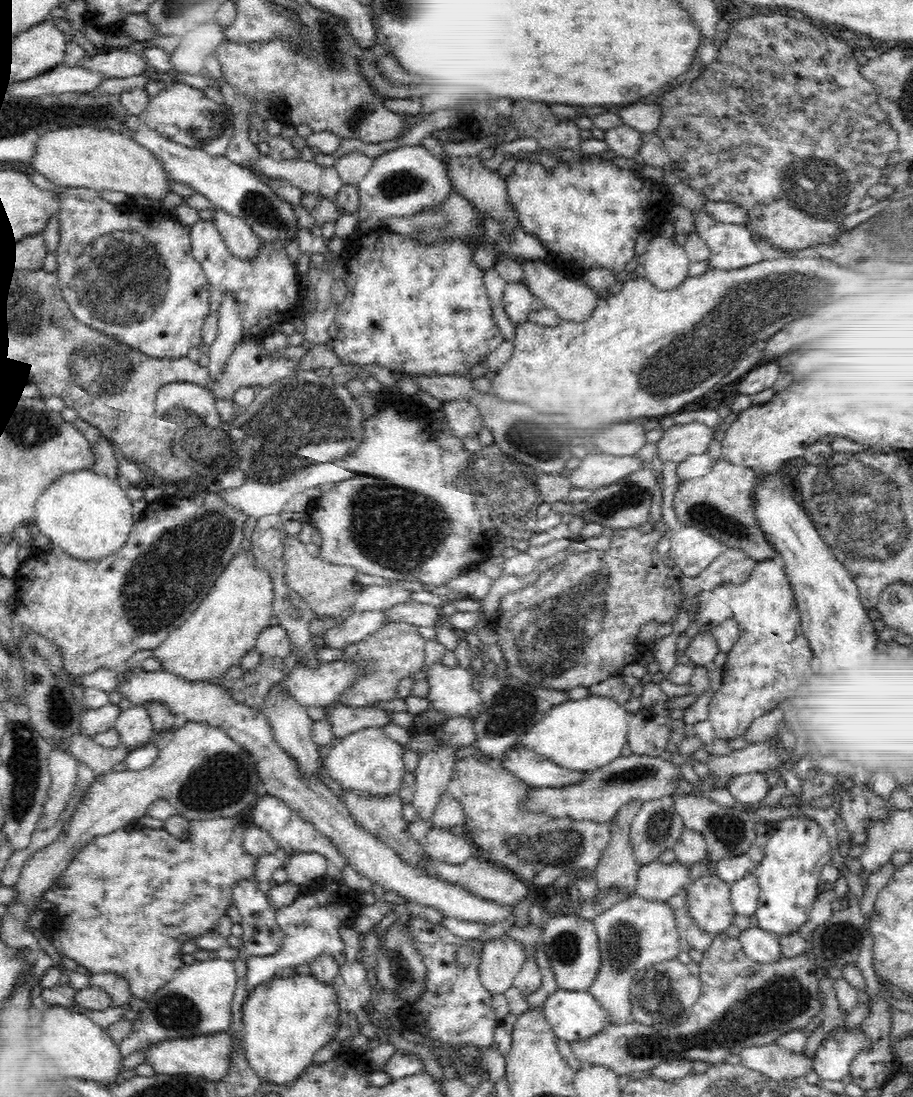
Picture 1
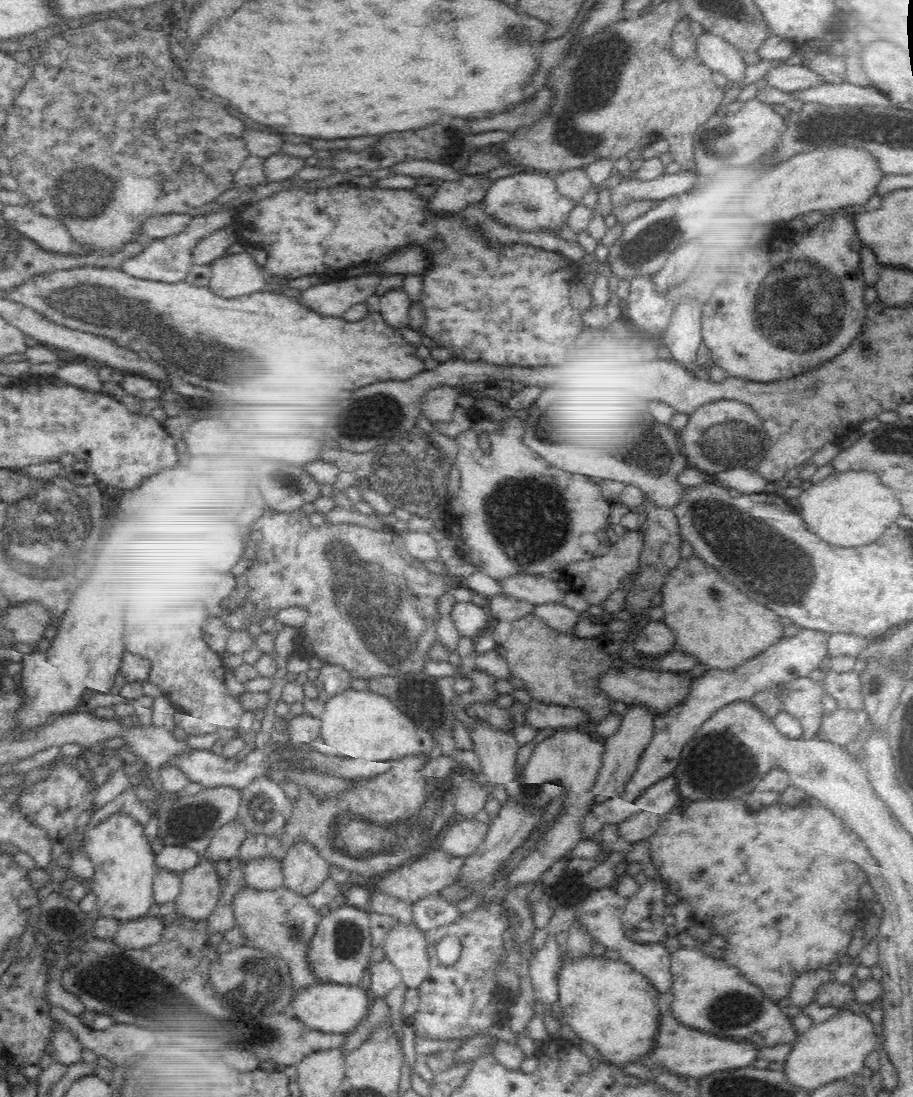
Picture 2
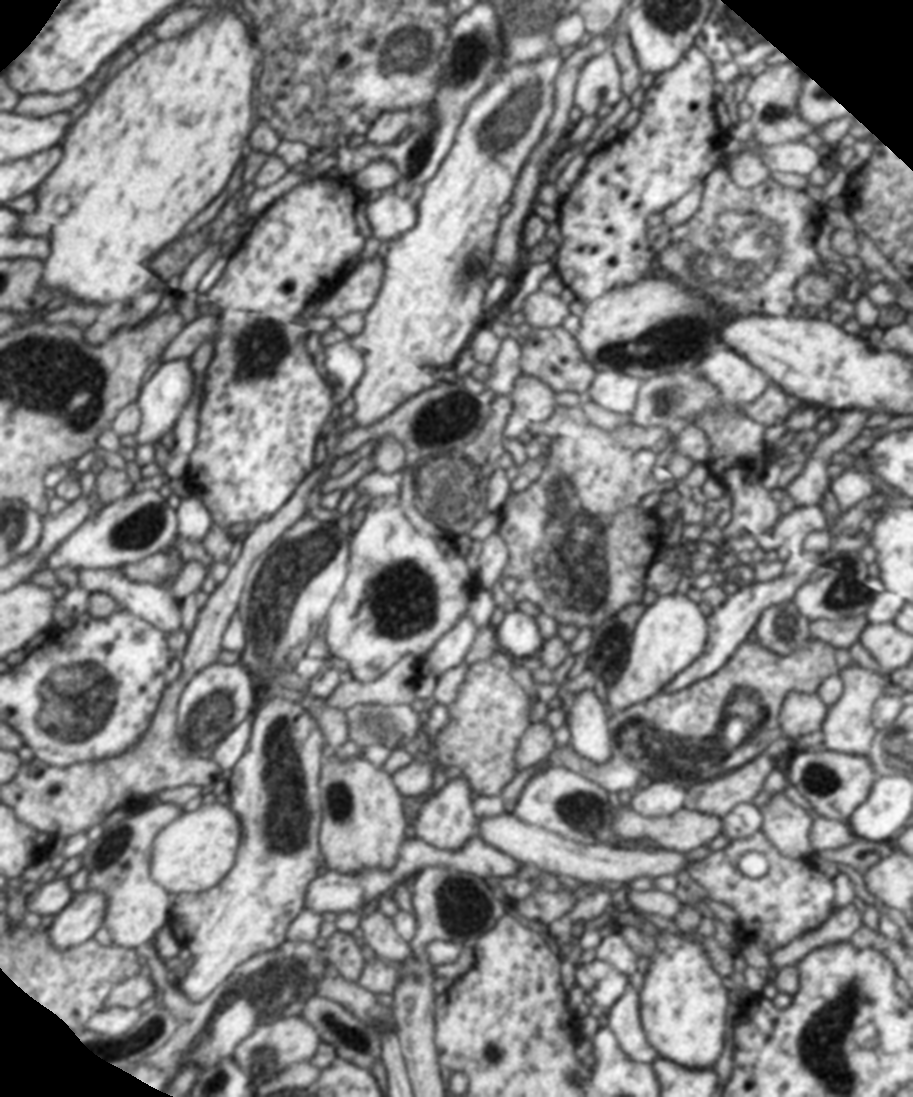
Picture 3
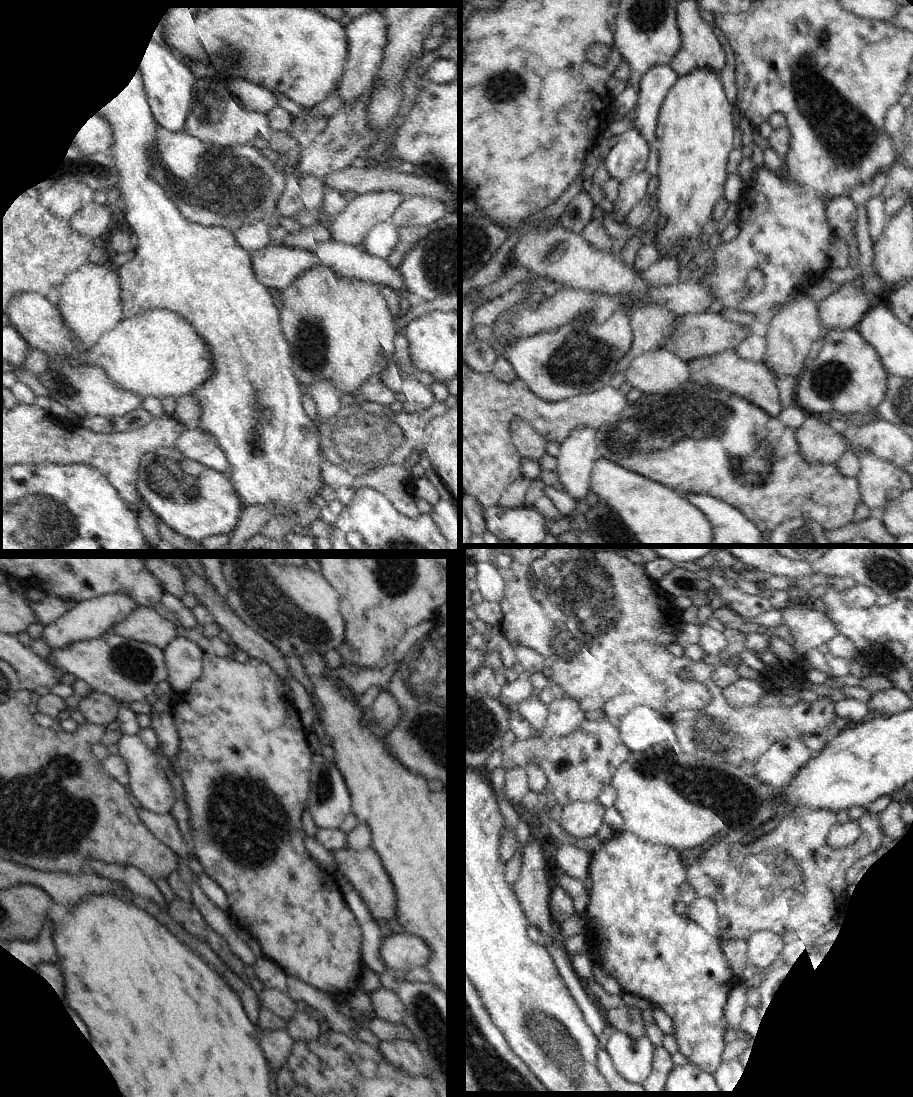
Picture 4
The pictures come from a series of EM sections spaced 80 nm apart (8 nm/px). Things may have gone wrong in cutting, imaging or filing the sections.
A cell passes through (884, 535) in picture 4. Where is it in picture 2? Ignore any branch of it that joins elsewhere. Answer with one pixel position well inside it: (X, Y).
(225, 845)

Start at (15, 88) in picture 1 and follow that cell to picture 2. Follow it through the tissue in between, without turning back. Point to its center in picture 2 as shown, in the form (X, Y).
(847, 95)

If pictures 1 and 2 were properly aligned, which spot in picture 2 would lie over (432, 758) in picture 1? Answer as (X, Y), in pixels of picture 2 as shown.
(500, 759)

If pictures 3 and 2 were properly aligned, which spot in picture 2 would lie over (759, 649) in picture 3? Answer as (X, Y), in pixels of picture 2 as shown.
(291, 796)

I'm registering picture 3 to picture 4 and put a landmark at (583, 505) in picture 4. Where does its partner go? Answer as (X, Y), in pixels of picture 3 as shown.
(593, 665)

